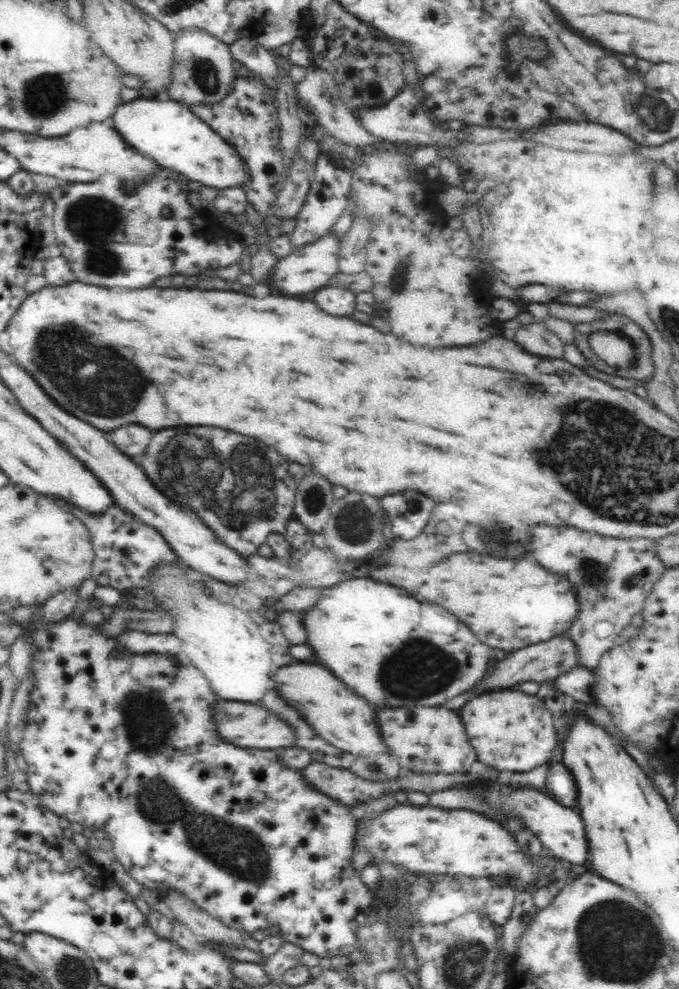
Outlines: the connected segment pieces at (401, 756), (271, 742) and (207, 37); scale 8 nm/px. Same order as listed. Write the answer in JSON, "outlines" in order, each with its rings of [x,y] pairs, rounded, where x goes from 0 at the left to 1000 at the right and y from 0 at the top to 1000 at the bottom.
{"outlines":[[[[563,716],[554,726],[566,755],[598,780],[642,783],[651,779],[654,783],[663,783],[683,781],[701,770],[701,760],[683,742],[683,732],[672,722],[654,716]]],[[[327,708],[312,718],[320,741],[333,749],[353,755],[381,757],[415,757],[421,756],[421,750],[432,750],[432,741],[418,730],[392,716],[383,716],[377,712],[356,712],[351,708]]],[[[292,27],[256,33],[255,41],[252,80],[240,97],[277,107],[292,104],[318,105],[330,100],[340,92],[343,81],[356,73],[340,56],[337,43]]]]}

